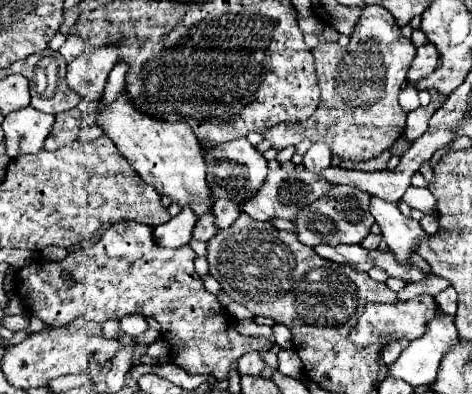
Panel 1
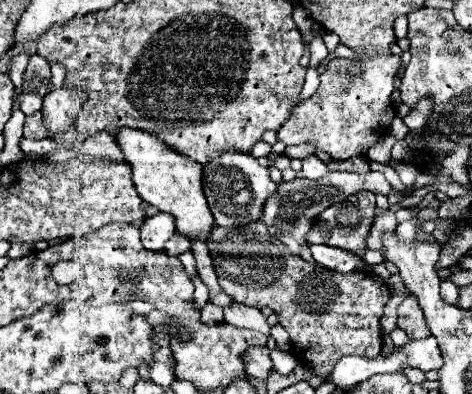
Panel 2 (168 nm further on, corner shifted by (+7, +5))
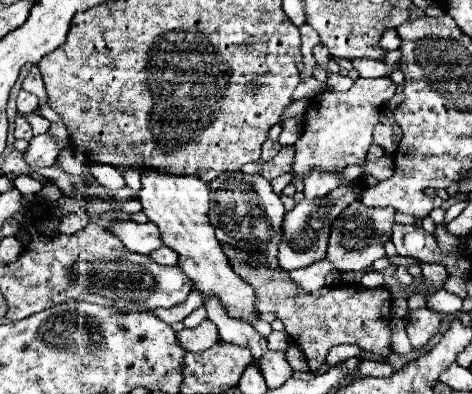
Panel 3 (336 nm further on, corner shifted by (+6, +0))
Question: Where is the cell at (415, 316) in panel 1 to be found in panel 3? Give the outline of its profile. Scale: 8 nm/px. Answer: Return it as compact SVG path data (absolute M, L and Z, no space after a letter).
M427 308L409 312L405 318L405 328L407 328L413 348L427 346L427 342L437 334L439 324L441 324L441 316Z

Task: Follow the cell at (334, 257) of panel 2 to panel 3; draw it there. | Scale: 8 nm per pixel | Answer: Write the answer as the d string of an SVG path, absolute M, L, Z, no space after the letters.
M325 258L321 262L315 262L307 268L299 268L299 270L289 270L289 278L303 288L305 292L317 292L323 284L325 284L325 276L333 270L331 262Z

